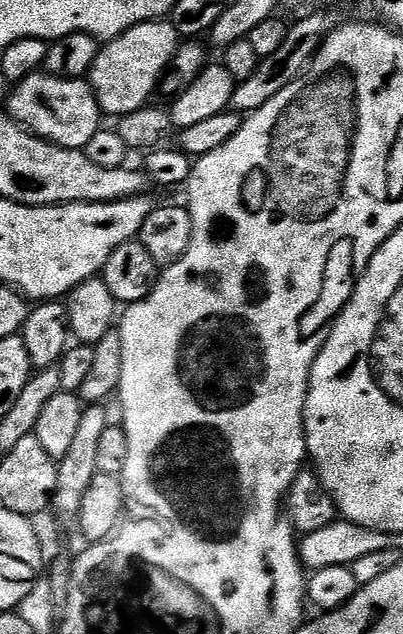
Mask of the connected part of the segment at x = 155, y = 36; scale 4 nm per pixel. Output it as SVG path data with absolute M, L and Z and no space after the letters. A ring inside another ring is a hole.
M168 19L149 20L108 41L95 58L87 77L106 117L120 118L150 103L159 74L168 68L179 37Z

